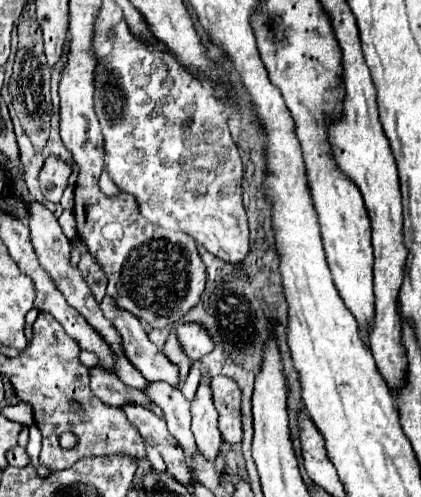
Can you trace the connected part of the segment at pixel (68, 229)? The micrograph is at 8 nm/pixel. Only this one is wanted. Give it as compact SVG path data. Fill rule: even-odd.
M64 210L58 217L58 223L68 238L72 238L76 235L76 221L72 210Z

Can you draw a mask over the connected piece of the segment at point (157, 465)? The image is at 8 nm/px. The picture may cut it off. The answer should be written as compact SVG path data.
M146 444L146 456L155 472L166 470L166 465L160 454L148 444Z

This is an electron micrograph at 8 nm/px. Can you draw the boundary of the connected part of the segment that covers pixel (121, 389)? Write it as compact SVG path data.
M100 366L90 368L90 388L102 402L112 404L112 406L122 406L130 400L134 400L138 404L144 402L144 406L146 406L146 400L148 400L140 390L130 390L128 386L120 384L120 380L116 380L116 376L112 376L112 372L102 370Z

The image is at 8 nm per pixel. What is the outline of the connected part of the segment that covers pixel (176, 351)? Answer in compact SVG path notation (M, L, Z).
M176 332L170 334L170 338L168 338L166 346L164 346L164 354L166 354L166 358L168 358L172 364L176 364L176 366L180 368L180 384L176 386L176 388L180 388L180 386L186 382L186 378L188 378L188 372L190 372L192 362L188 360L188 356L184 356L184 352L182 352L178 340L176 340Z

